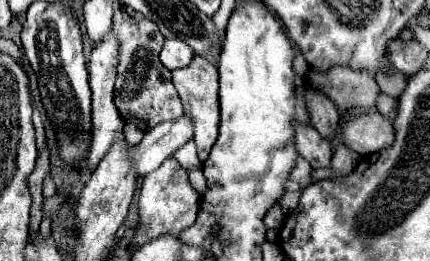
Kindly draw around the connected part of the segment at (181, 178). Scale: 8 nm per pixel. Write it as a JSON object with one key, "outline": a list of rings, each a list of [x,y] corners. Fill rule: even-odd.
{"outline":[[[169,157],[157,171],[143,177],[143,187],[139,195],[139,217],[145,227],[141,227],[135,233],[135,239],[137,243],[145,245],[149,243],[149,239],[155,239],[163,233],[183,231],[195,223],[197,211],[199,211],[199,193],[191,187],[187,171],[177,163],[175,157]]]}

